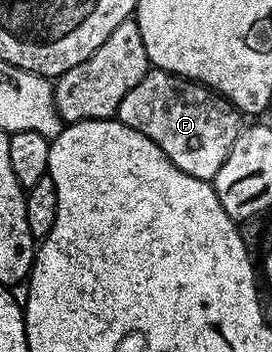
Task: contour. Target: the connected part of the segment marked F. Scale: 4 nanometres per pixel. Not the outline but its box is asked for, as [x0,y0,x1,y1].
[116,70,243,181]

